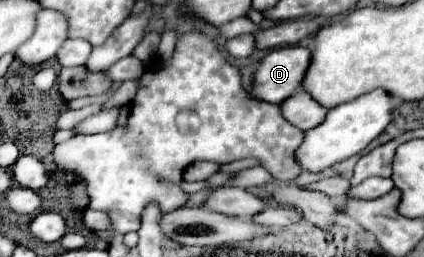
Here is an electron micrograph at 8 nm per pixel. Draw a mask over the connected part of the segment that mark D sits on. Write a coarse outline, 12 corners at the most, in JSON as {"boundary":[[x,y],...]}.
{"boundary":[[309,48],[261,58],[253,100],[281,104],[301,86]]}

